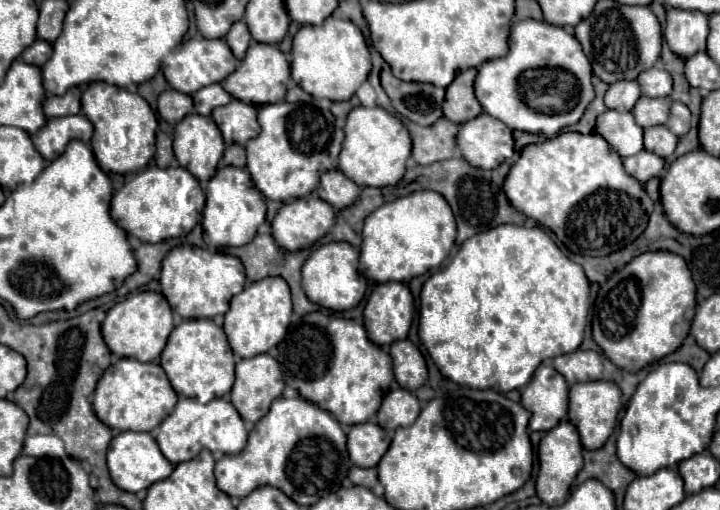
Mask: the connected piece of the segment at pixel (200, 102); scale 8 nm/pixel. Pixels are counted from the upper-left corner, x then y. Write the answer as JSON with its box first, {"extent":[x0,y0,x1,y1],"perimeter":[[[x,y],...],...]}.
{"extent":[192,84,232,116],"perimeter":[[[220,84],[200,88],[192,98],[194,98],[194,110],[202,116],[208,116],[216,106],[224,106],[232,100],[232,96]]]}

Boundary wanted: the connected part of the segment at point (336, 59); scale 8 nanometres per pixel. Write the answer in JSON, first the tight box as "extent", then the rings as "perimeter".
{"extent":[292,18,370,100],"perimeter":[[[326,18],[318,26],[302,26],[292,40],[292,80],[316,100],[348,100],[370,74],[370,52],[358,26],[350,20]]]}

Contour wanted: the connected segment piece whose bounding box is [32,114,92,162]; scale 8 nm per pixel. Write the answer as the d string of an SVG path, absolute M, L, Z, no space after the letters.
M84 114L50 118L46 122L46 128L40 128L36 134L32 134L34 146L38 148L38 152L42 152L42 156L48 162L56 160L70 140L82 140L88 144L90 138L92 138L92 124L90 120L86 120Z

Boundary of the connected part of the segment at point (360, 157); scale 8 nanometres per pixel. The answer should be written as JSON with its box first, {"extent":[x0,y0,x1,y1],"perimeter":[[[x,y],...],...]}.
{"extent":[340,106,412,186],"perimeter":[[[358,106],[348,114],[344,126],[344,148],[340,152],[340,170],[358,186],[392,186],[404,176],[412,140],[404,124],[384,108]]]}

